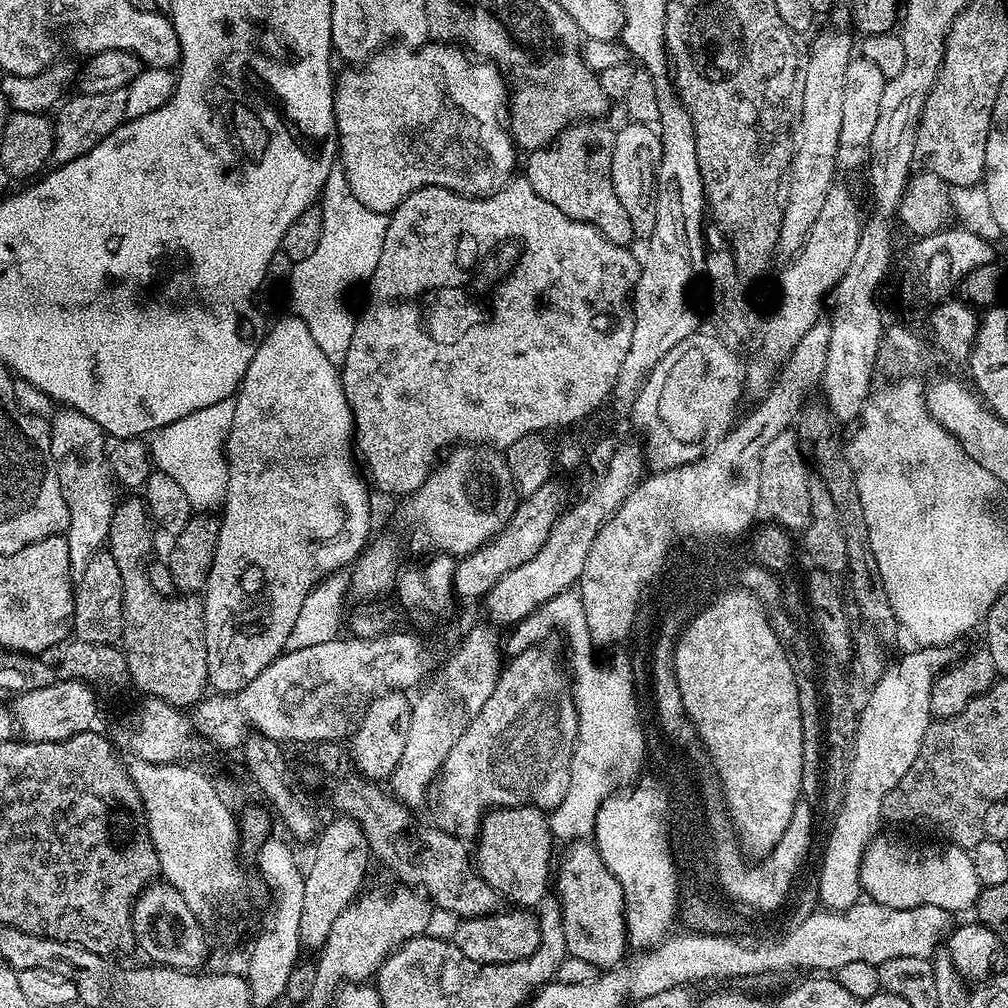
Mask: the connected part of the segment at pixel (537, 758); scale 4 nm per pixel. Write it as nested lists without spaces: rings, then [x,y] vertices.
[[[544,646],[527,648],[524,652],[515,653],[511,659],[512,661],[509,664],[507,661],[503,665],[500,677],[498,678],[498,686],[494,686],[494,694],[490,694],[490,698],[486,698],[486,702],[480,707],[478,714],[474,714],[472,719],[469,720],[466,730],[462,734],[462,738],[458,738],[454,750],[450,750],[450,754],[446,758],[446,762],[438,777],[438,788],[440,784],[440,804],[444,807],[444,816],[446,819],[453,820],[456,823],[457,829],[455,828],[455,831],[457,833],[475,833],[485,813],[494,808],[523,808],[525,806],[541,810],[557,808],[562,802],[562,798],[566,798],[566,790],[570,790],[570,762],[574,754],[574,746],[576,745],[578,718],[576,717],[576,703],[572,701],[572,694],[569,685],[566,683],[565,669],[562,667],[562,664],[562,669],[560,669],[559,662],[544,649]]]

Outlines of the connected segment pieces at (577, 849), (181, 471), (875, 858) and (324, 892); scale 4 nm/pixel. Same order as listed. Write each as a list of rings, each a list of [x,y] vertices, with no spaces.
[[[574,840],[565,848],[568,848],[564,852],[565,860],[561,864],[559,861],[558,871],[554,876],[554,888],[558,893],[562,910],[562,926],[566,930],[568,955],[580,958],[582,962],[588,962],[590,966],[594,966],[598,970],[611,970],[625,959],[624,951],[629,951],[630,948],[628,927],[624,924],[622,888],[614,876],[610,874],[606,864],[602,862],[592,840]]]
[[[229,398],[203,407],[202,410],[161,428],[151,437],[150,455],[153,465],[178,483],[197,511],[211,511],[212,507],[219,507],[224,499],[228,481],[226,445],[230,426],[233,425],[234,406],[235,401]]]
[[[882,837],[868,844],[860,867],[861,889],[873,903],[892,909],[938,906],[953,914],[975,907],[982,885],[967,849],[949,844],[918,847]]]
[[[347,814],[330,821],[325,828],[323,825],[314,847],[316,857],[312,860],[312,869],[307,869],[304,877],[300,942],[305,949],[319,950],[323,948],[326,938],[330,938],[330,929],[338,914],[342,914],[342,910],[346,910],[346,906],[361,895],[365,887],[364,871],[370,865],[370,853],[358,822]]]

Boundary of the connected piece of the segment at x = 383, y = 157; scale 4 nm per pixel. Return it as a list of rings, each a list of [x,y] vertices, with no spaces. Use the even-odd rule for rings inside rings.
[[[429,42],[420,45],[417,49],[407,46],[388,46],[377,52],[363,66],[345,67],[345,72],[335,77],[334,114],[338,137],[338,164],[346,174],[346,182],[350,182],[350,190],[354,190],[354,198],[358,198],[362,206],[375,212],[391,214],[411,192],[420,188],[445,188],[463,196],[483,198],[499,192],[513,179],[512,171],[516,168],[518,152],[506,127],[506,105],[510,100],[510,88],[506,83],[506,77],[497,65],[491,62],[477,62],[475,59],[468,60],[469,53],[464,52],[455,52],[452,46],[444,42]]]

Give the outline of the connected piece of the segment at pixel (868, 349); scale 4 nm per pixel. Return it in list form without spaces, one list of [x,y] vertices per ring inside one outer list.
[[[870,212],[861,225],[858,247],[846,273],[829,292],[832,328],[820,390],[824,392],[822,398],[829,415],[840,424],[857,421],[872,393],[872,374],[886,331],[876,304],[876,292],[890,268],[895,236],[896,232],[888,232],[888,220],[884,216]]]

